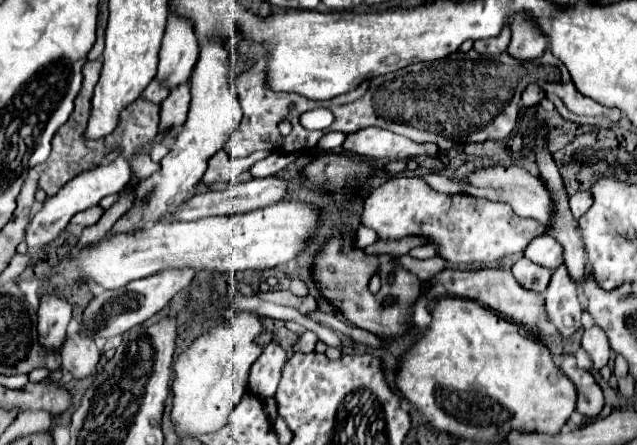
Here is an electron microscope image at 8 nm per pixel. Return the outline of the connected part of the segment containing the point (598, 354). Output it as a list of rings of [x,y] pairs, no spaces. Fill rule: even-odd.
[[[596,325],[592,329],[586,329],[582,335],[582,347],[590,353],[594,361],[594,369],[602,369],[610,361],[610,351],[608,351],[608,337],[602,329]]]

